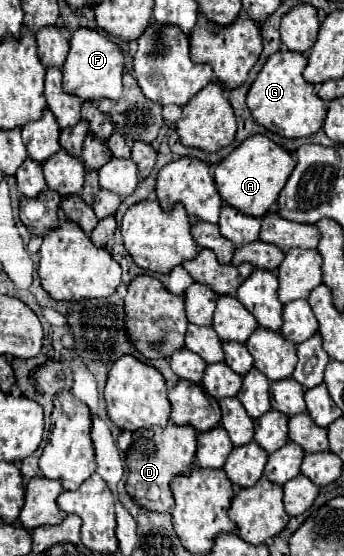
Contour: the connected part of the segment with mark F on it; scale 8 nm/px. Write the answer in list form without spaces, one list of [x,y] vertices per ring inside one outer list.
[[[78,28],[70,38],[70,52],[62,66],[66,92],[76,94],[82,100],[100,98],[120,98],[122,96],[122,74],[124,74],[124,54],[118,44],[110,40],[108,34],[94,28]]]

